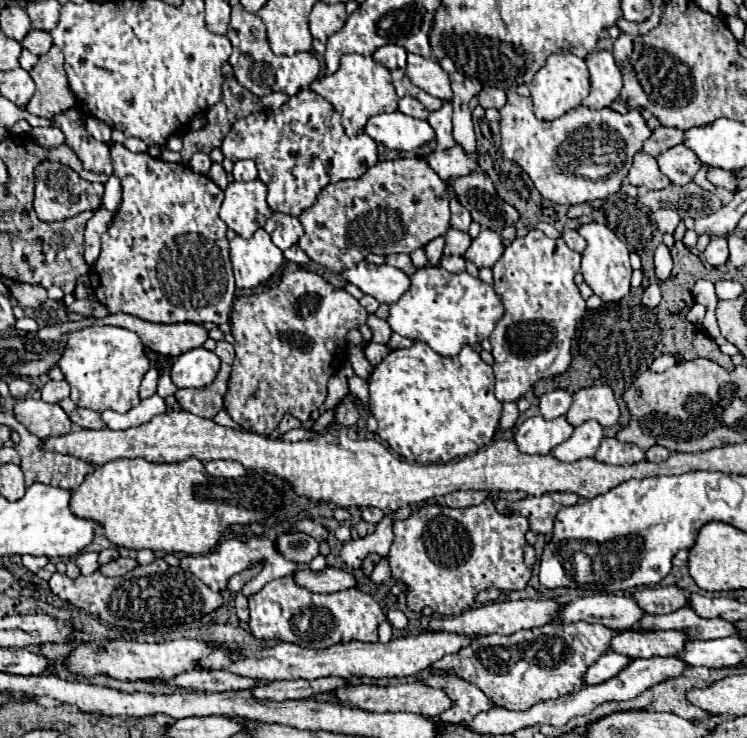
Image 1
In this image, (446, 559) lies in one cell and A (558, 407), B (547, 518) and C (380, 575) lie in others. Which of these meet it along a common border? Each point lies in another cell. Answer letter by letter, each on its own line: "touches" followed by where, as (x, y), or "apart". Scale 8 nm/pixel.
A: apart
B: touches (523, 516)
C: touches (389, 566)

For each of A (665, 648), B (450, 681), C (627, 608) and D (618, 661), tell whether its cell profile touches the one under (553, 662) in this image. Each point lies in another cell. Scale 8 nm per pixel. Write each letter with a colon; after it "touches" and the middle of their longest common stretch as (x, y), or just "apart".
A: touches (614, 637)
B: touches (473, 683)
C: touches (590, 622)
D: touches (590, 666)

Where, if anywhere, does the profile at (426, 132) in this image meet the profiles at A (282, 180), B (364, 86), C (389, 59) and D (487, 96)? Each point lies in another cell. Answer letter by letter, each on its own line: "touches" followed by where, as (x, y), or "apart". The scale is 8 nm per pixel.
A: touches (370, 137)
B: touches (376, 115)
C: apart
D: apart

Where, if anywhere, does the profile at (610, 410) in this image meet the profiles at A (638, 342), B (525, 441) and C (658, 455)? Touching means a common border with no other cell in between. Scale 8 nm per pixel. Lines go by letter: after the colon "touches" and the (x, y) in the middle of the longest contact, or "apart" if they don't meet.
A: touches (599, 385)
B: touches (568, 422)
C: apart

